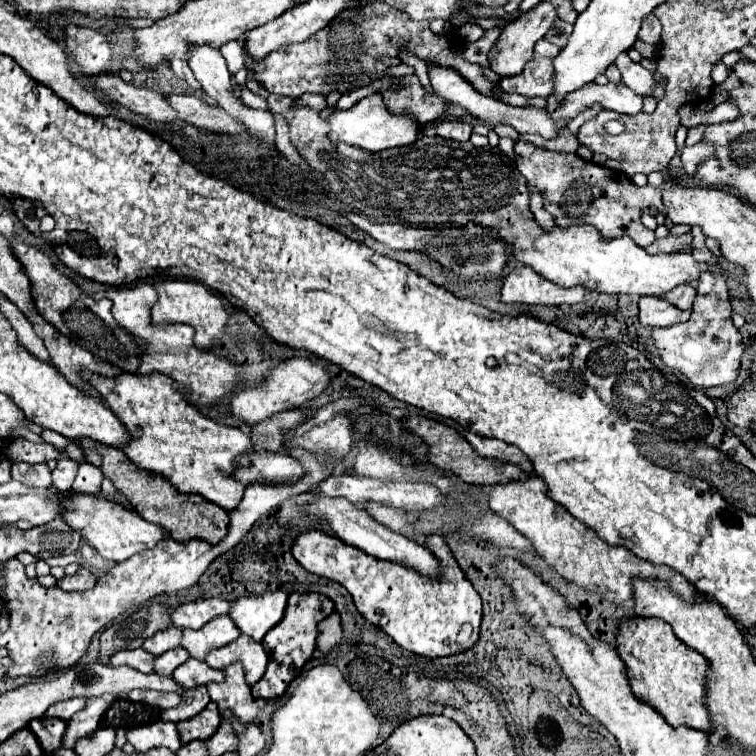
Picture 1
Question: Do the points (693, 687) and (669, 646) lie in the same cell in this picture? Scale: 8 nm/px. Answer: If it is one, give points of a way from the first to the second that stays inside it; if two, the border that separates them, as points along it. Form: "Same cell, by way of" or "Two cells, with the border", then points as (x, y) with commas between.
Same cell, by way of (683, 683), (680, 661)

